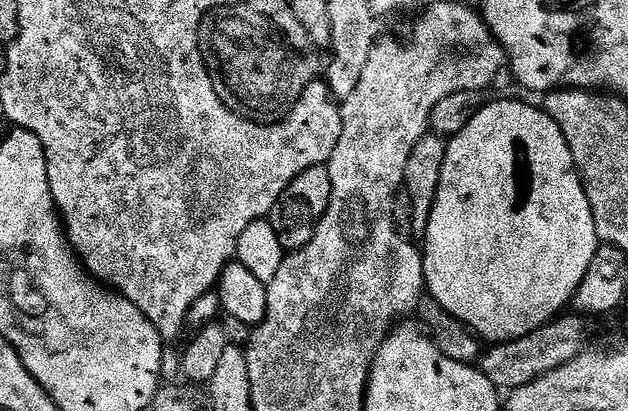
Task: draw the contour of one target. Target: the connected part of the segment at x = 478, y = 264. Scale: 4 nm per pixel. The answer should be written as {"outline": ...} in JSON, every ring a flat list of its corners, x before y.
{"outline":[[495,101,484,104,483,109,453,138,447,141,445,167,441,167,441,183,437,187,437,199,433,203,431,218,425,234,427,242,421,245,423,255,423,280,430,300,437,302,449,315,453,315,461,324,466,325,472,333,484,342,498,343,521,339,537,327,554,321,572,304,572,297,589,271,589,263,593,263,593,255,601,244,597,235,597,227,593,219,593,211,589,207,589,199,585,195,583,180,579,177,579,168,571,154,569,143,557,123,546,111,523,101]]}

